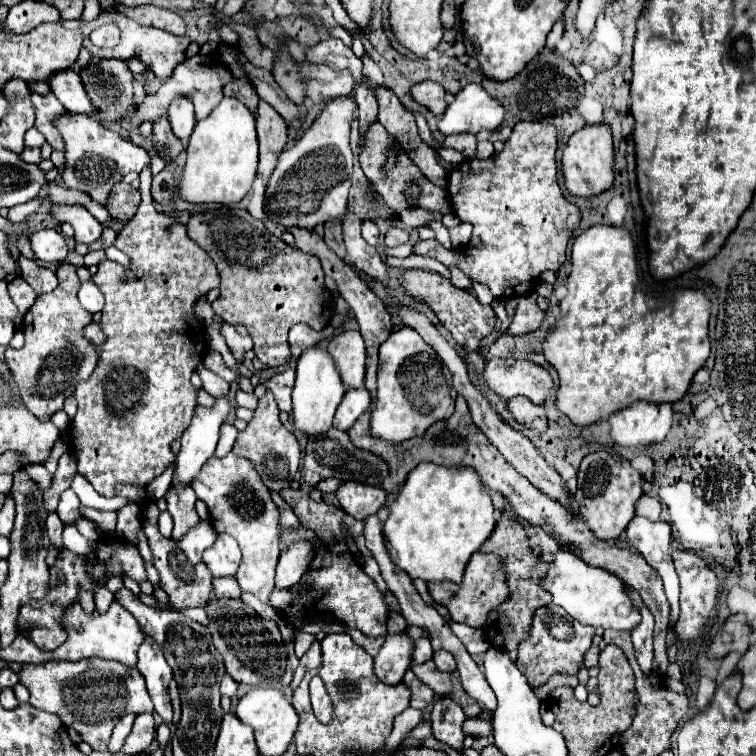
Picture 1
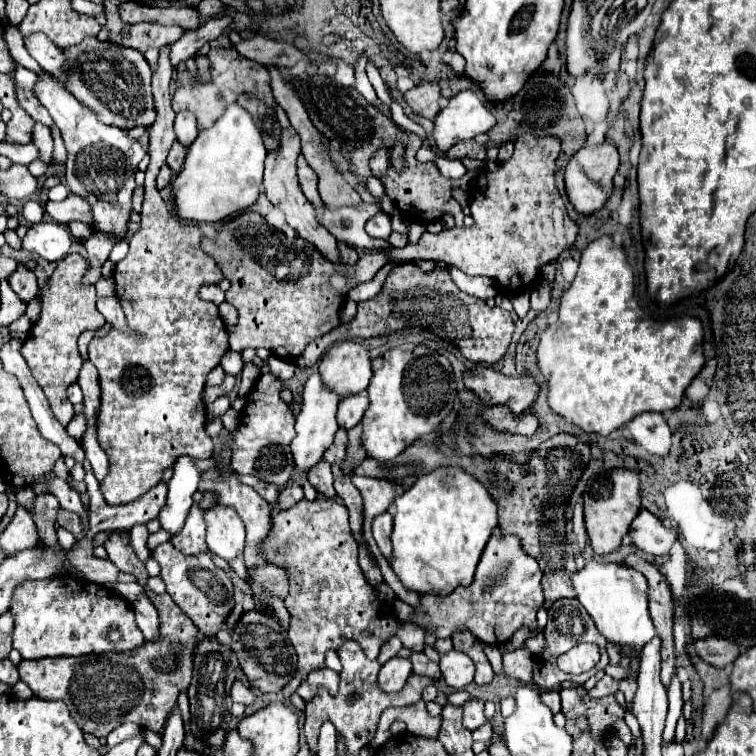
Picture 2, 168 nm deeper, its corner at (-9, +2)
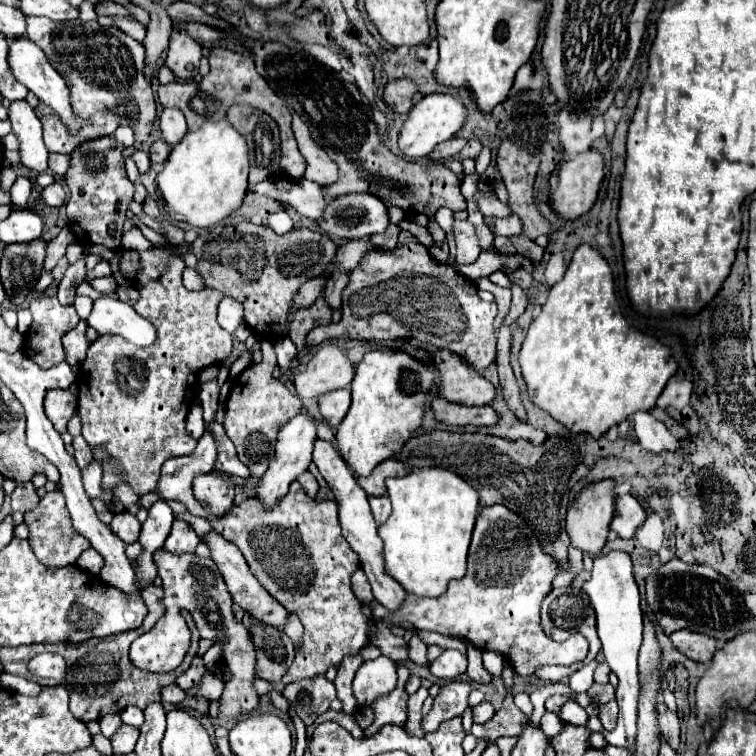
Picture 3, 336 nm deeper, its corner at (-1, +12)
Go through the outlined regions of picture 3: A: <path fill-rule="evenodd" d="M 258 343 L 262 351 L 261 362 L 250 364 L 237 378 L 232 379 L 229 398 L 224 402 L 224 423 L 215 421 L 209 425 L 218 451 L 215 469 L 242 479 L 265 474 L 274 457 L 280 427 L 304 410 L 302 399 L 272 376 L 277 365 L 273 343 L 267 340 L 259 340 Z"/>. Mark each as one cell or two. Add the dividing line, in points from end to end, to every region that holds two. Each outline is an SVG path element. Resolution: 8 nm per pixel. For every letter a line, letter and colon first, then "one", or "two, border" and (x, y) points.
A: two, border (223, 424), (222, 427), (226, 436), (231, 441), (237, 457), (249, 469), (251, 475)

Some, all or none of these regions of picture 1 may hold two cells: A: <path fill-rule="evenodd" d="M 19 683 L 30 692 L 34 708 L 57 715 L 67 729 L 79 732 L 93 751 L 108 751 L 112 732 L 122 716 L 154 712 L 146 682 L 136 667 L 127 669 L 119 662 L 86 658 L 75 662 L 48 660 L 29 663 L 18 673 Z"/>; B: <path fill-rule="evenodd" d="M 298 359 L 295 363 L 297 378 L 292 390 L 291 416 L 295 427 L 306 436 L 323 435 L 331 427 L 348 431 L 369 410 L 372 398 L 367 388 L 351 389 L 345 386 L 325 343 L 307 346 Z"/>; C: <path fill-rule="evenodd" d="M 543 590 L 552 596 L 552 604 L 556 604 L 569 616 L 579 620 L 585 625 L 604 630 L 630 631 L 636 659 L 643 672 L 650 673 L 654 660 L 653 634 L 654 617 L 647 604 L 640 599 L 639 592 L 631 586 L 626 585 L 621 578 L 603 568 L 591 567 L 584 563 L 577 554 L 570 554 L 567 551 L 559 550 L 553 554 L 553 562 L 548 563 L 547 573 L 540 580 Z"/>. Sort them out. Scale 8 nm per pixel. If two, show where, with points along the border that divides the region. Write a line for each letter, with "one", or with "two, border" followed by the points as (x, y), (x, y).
A: one
B: two, border (348, 388), (334, 412), (331, 420), (332, 426)
C: two, border (625, 584), (623, 587), (625, 593), (637, 609), (640, 617), (637, 625), (630, 631)

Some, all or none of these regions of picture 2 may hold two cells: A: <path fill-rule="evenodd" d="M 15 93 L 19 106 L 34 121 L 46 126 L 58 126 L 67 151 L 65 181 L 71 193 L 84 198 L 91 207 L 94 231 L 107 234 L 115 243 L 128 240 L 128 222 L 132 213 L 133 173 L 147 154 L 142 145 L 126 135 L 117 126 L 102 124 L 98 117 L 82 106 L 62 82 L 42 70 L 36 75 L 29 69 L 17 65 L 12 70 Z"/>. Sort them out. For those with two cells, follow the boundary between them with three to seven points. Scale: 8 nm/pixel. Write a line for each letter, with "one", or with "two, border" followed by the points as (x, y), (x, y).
A: two, border (37, 75), (33, 85), (33, 93), (48, 112), (53, 122)

